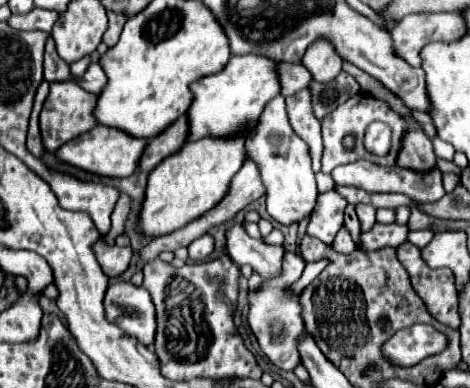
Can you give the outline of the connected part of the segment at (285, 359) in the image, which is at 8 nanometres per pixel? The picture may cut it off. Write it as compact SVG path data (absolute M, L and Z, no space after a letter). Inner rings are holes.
M264 283L264 287L256 293L250 295L250 311L248 311L248 323L262 347L262 351L266 353L266 357L280 369L284 371L292 371L298 363L300 363L300 355L296 349L296 339L298 335L304 333L304 323L300 317L300 303L298 299L290 299L286 301L282 297L282 289L278 289L272 283ZM294 349L294 355L290 353Z

